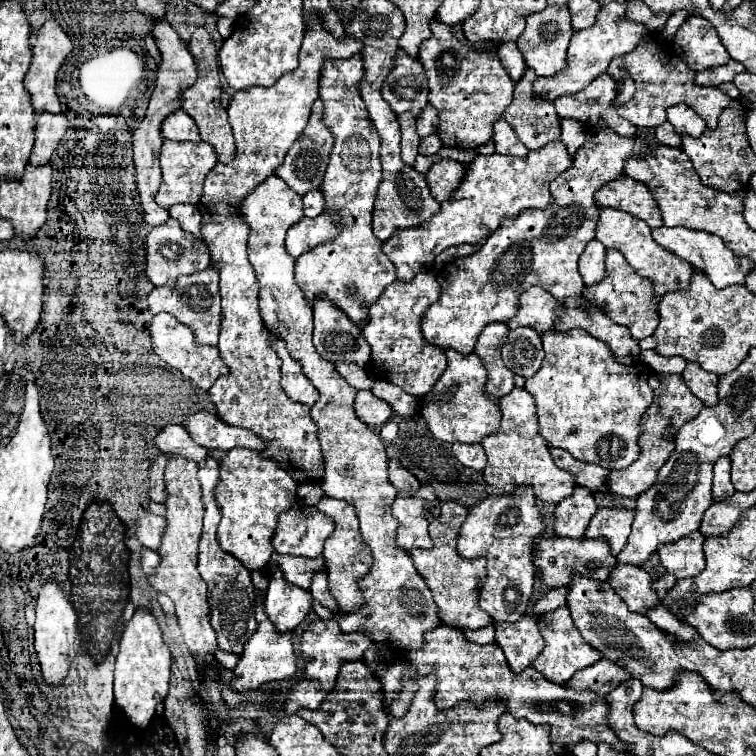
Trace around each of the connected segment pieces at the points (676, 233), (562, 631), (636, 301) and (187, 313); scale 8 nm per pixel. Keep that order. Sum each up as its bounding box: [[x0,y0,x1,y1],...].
[[653,228,751,288],[533,606,603,684],[583,250,659,340],[147,268,221,346]]

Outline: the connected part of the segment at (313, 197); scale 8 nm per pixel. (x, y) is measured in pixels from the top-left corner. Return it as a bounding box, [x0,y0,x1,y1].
[303,190,325,218]

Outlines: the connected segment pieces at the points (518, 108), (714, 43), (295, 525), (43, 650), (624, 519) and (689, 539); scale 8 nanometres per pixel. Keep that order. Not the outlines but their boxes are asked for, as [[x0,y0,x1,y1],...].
[[503,68,561,150],[673,16,731,72],[273,504,333,558],[35,580,81,686],[585,508,635,556],[657,532,705,578]]

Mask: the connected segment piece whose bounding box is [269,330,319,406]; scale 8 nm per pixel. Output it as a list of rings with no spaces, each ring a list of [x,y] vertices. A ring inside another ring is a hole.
[[[269,330],[269,340],[271,340],[271,348],[275,350],[275,354],[281,358],[281,386],[287,392],[287,396],[299,404],[307,404],[313,406],[319,398],[319,392],[315,392],[311,380],[307,380],[307,376],[303,374],[301,364],[291,358],[291,354],[287,352],[287,344],[283,344],[281,336],[275,336],[275,332]]]

